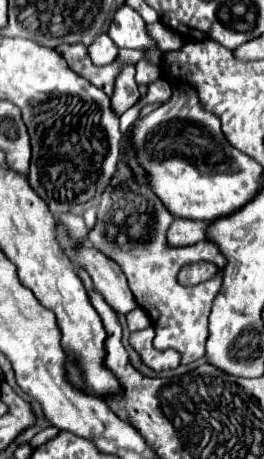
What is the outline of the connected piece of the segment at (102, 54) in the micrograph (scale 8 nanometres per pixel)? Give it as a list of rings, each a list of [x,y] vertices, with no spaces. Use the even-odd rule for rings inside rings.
[[[106,33],[100,35],[100,37],[96,37],[96,41],[88,47],[88,51],[90,51],[90,57],[92,57],[92,61],[94,61],[96,65],[108,65],[108,63],[112,63],[112,61],[116,59],[116,55],[118,55],[116,43],[114,43]]]

